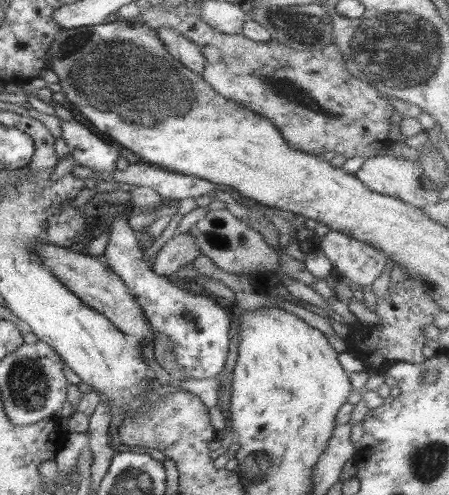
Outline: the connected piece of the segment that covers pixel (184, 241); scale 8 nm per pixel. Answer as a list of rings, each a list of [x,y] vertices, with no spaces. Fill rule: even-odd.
[[[186,231],[176,234],[156,254],[152,270],[158,276],[171,278],[181,268],[193,263],[201,251],[193,236]]]

